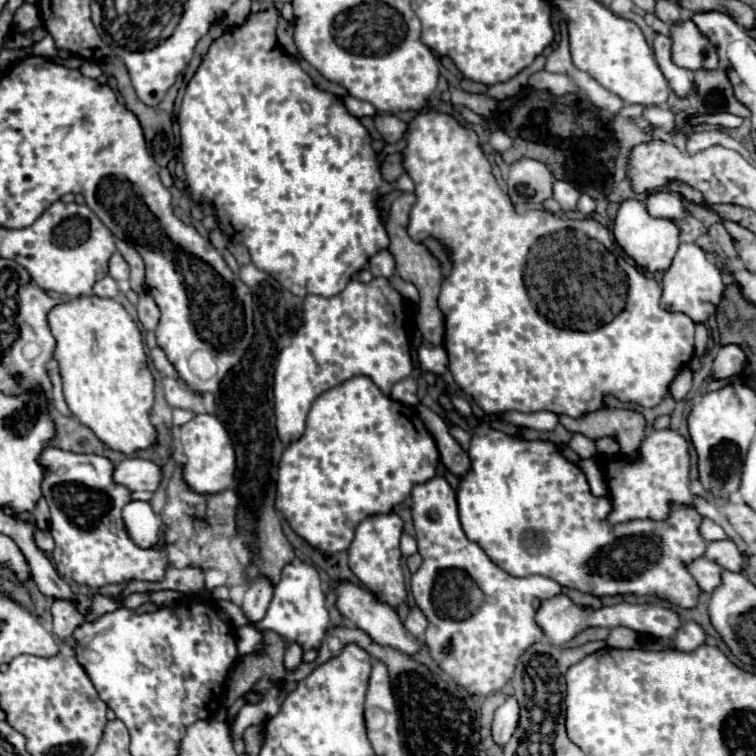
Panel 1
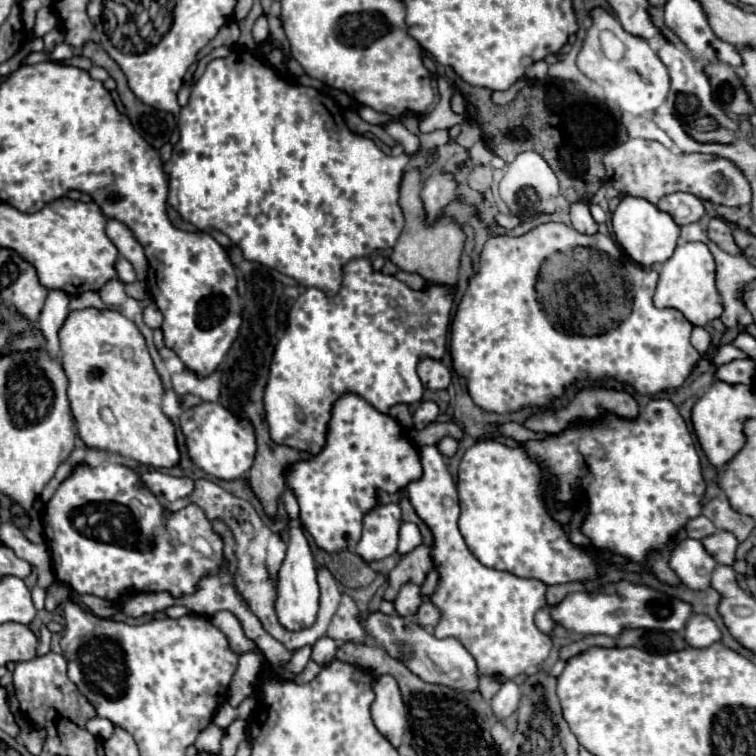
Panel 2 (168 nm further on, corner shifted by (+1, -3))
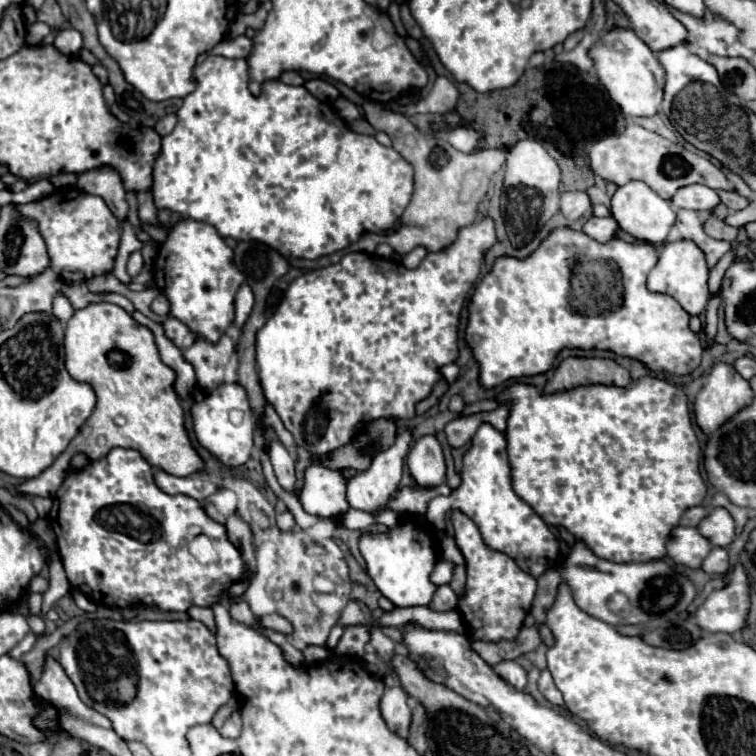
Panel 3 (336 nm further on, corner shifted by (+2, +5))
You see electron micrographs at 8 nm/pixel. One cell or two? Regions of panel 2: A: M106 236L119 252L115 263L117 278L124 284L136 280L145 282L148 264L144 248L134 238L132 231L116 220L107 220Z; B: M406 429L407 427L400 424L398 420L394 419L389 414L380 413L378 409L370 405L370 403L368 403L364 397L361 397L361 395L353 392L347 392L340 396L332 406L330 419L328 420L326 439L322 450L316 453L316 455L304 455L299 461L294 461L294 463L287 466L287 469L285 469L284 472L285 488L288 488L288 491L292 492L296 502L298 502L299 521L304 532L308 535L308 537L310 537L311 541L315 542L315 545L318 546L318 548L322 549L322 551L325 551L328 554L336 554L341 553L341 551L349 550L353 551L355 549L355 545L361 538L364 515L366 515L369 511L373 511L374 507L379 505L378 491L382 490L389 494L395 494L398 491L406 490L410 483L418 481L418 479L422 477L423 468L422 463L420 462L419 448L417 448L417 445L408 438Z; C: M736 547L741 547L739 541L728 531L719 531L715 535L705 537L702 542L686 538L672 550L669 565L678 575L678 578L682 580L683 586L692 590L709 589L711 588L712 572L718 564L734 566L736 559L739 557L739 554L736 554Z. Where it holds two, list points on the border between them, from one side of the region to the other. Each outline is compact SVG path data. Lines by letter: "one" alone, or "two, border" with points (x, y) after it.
A: two, border (119, 256), (121, 255), (130, 263), (137, 279)
B: one
C: two, border (701, 542), (703, 548), (718, 563)

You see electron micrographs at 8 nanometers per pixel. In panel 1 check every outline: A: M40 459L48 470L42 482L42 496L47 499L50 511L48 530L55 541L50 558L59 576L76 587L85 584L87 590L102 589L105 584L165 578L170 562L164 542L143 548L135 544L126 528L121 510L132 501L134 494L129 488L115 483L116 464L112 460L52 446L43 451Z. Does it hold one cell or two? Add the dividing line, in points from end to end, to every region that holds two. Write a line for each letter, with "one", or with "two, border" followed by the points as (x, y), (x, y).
A: one

